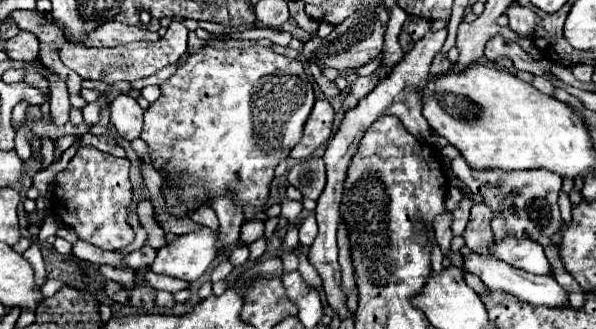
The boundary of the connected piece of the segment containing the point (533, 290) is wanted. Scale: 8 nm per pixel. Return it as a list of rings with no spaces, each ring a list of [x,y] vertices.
[[[471,253],[467,257],[463,257],[463,269],[467,273],[475,273],[479,275],[479,279],[489,287],[489,289],[503,289],[515,297],[519,297],[521,301],[533,303],[533,305],[549,305],[549,307],[561,307],[567,303],[567,293],[557,285],[557,281],[547,275],[547,277],[537,277],[533,273],[525,273],[519,269],[513,269],[511,265],[505,265],[505,261],[499,261],[495,257],[481,257],[481,253]]]

